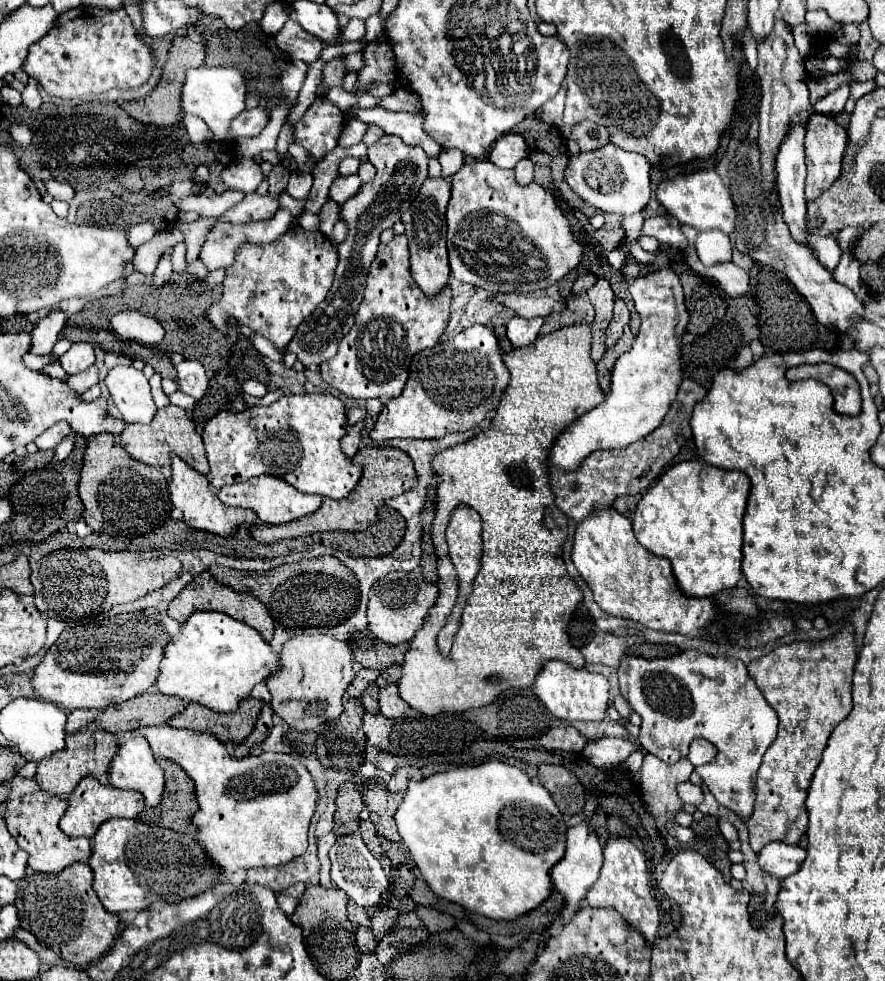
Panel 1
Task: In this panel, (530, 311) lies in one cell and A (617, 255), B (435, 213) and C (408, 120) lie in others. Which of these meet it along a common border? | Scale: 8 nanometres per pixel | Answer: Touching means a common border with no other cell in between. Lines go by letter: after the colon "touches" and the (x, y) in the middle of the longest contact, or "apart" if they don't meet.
A: apart
B: apart
C: apart

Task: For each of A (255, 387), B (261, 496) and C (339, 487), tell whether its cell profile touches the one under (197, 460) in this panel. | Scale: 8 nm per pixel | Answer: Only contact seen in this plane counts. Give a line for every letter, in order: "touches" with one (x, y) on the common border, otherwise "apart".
A: apart
B: apart
C: touches (205, 451)

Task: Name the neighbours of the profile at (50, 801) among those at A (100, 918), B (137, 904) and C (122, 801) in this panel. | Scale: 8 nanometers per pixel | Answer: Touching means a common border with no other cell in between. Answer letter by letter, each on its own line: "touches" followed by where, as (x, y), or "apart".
A: touches (61, 870)
B: touches (91, 850)
C: touches (61, 829)

